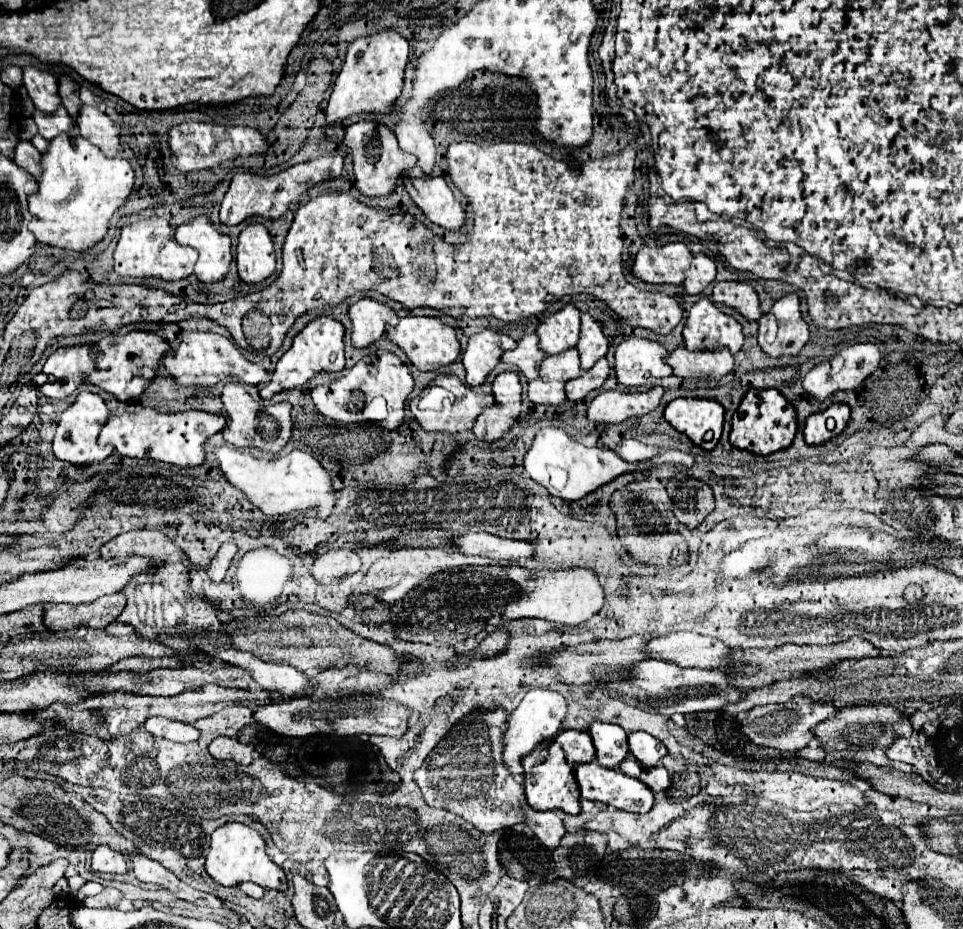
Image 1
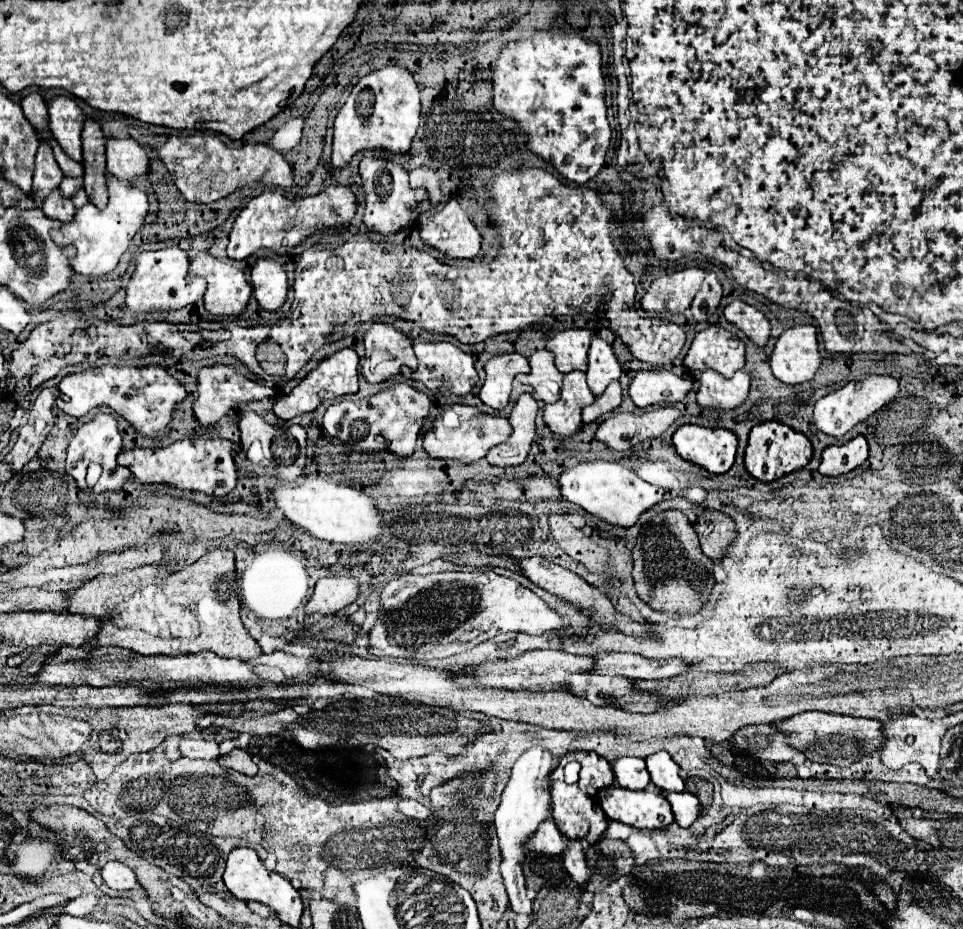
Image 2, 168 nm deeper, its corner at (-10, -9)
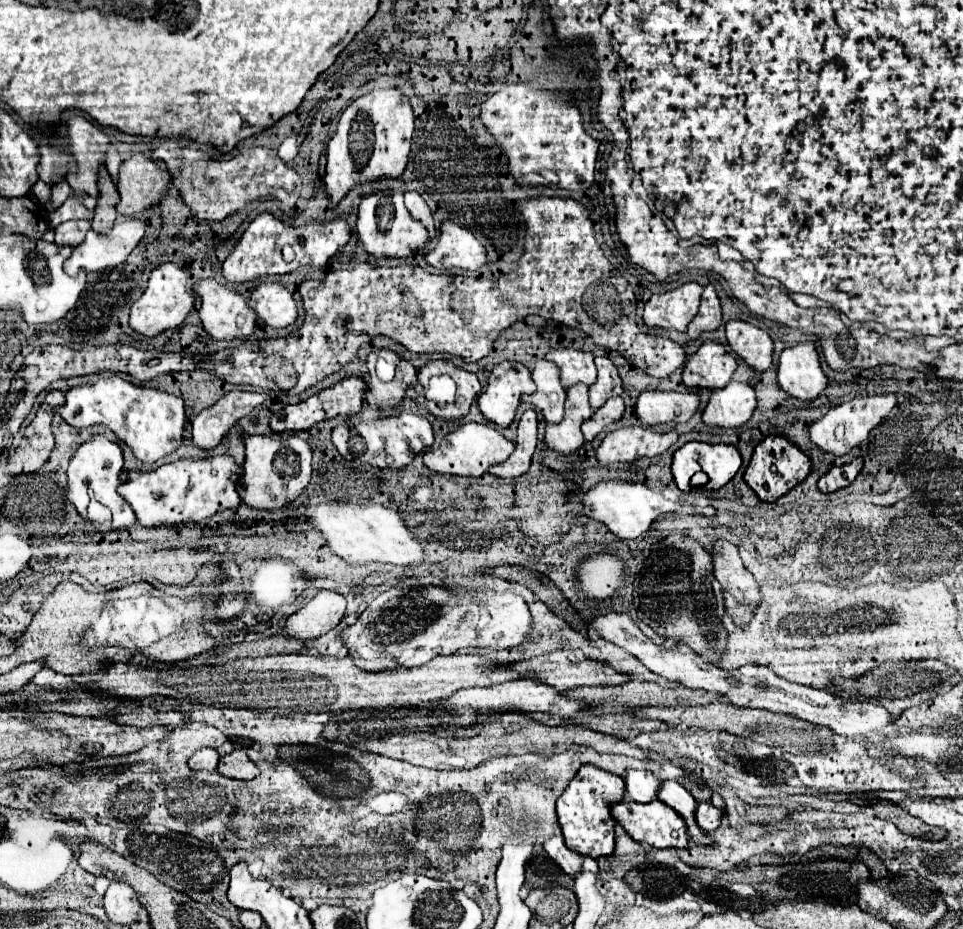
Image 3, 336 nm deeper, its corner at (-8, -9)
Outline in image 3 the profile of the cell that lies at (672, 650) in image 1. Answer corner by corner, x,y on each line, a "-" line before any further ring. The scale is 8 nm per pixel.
558,650
558,652
542,654
542,656
536,656
536,658
514,662
514,664
510,664
510,668
514,672
518,672
520,678
530,678
530,680
542,682
542,684
552,686
552,688
556,688
560,692
566,692
566,690
578,688
578,686
618,686
618,684
630,680
630,676
618,674
606,662
588,660
580,650

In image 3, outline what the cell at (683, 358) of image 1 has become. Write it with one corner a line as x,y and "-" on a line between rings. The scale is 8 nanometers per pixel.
730,382
722,390
714,390
702,420
706,426
720,428
740,428
744,426
756,410
756,396
748,384

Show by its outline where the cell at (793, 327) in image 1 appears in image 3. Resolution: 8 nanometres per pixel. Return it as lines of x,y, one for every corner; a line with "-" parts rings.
812,342
796,344
780,354
778,384
790,396
804,402
812,402
824,392
828,378
820,368
820,358

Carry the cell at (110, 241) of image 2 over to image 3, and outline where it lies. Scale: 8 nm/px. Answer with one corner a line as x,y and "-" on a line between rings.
120,218
108,236
100,236
90,230
84,244
76,246
70,260
66,262
66,274
76,276
78,270
98,272
120,266
138,246
144,230
146,224
136,218

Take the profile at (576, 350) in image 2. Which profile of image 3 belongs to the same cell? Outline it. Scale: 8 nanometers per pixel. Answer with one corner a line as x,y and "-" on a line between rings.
554,348
544,358
560,368
564,390
576,384
592,386
596,382
596,364
590,352
580,352
574,348

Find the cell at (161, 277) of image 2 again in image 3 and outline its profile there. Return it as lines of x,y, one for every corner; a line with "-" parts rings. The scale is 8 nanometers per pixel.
168,262
168,264
160,264
158,268
154,268
150,274
150,280
148,280
148,288
144,290
140,300
136,300
132,304
130,328
142,336
154,338
154,336
162,334
164,330
180,326
184,322
184,318
188,316
188,312
194,308
194,296
192,296
192,292
188,292
186,280
188,280
186,272
182,268
178,268
176,264

